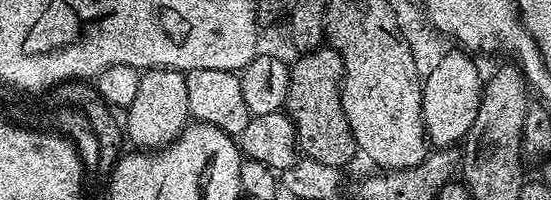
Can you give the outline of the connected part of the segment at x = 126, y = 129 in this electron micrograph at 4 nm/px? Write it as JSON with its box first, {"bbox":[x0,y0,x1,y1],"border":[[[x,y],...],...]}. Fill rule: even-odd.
{"bbox":[123,69,190,151],"border":[[[146,69],[139,79],[139,92],[123,117],[123,133],[134,150],[160,151],[190,124],[187,79],[178,69]]]}

